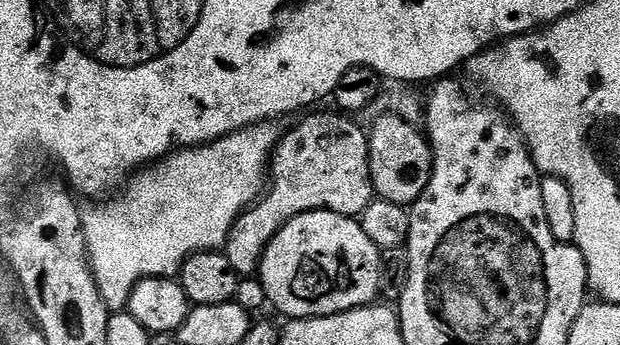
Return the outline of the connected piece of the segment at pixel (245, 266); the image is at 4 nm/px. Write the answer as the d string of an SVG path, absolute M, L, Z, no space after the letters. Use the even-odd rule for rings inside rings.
M330 111L307 116L302 123L295 124L286 136L284 134L278 138L271 160L271 182L261 198L237 218L235 225L231 225L231 233L223 248L227 261L231 261L231 269L235 269L237 275L253 277L260 272L261 258L267 245L271 245L275 233L279 233L279 229L283 229L287 221L308 211L330 211L359 217L367 209L367 205L373 203L375 192L369 168L369 136L366 128L352 123L348 114Z

